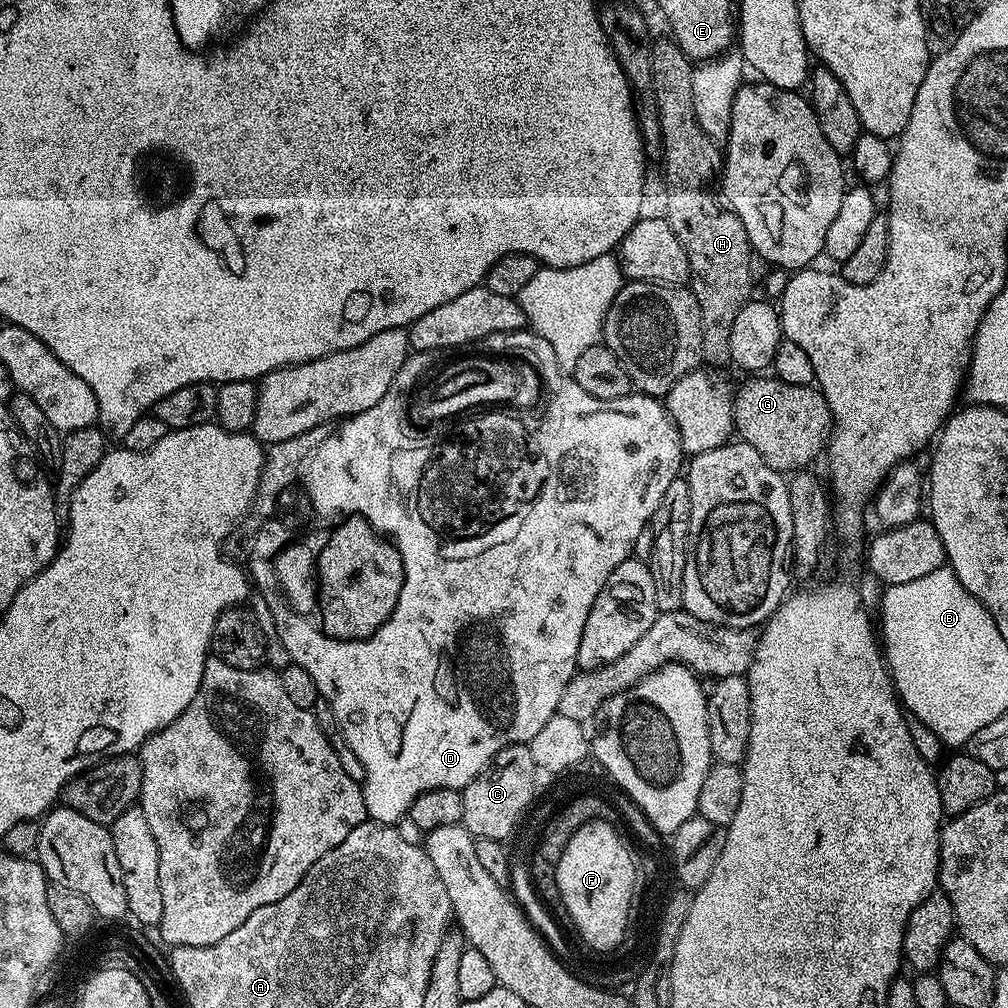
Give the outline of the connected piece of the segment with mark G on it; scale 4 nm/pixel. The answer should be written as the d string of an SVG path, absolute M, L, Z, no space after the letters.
M756 374L735 389L732 398L732 423L734 432L743 443L754 446L762 454L762 462L781 474L791 474L809 467L816 455L825 451L828 437L832 434L832 415L826 398L816 386L794 386L767 375Z

